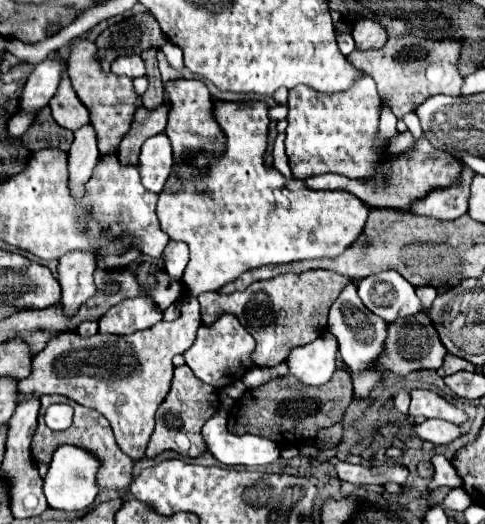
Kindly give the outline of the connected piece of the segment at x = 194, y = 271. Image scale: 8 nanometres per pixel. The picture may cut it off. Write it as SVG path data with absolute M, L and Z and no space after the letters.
M213 100L213 116L227 138L225 150L215 154L193 150L185 152L185 162L199 168L201 176L193 182L187 182L177 174L171 174L159 194L157 216L161 230L165 230L171 240L181 240L189 246L191 258L183 274L187 298L197 298L209 290L219 290L221 286L237 280L243 272L267 264L287 264L305 258L335 258L363 232L369 206L365 206L353 194L339 190L311 190L303 180L285 178L275 168L265 166L263 156L267 150L269 128L267 110L269 106L261 100Z

